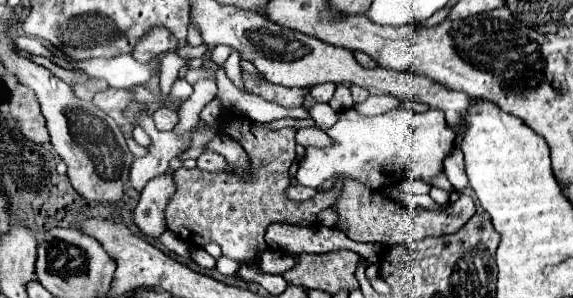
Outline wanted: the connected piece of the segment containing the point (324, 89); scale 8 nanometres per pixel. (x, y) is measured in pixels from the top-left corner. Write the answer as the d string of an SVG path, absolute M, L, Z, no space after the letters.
M325 82L325 84L317 84L311 88L311 96L317 100L317 102L329 102L331 96L335 92L335 84L333 82Z

